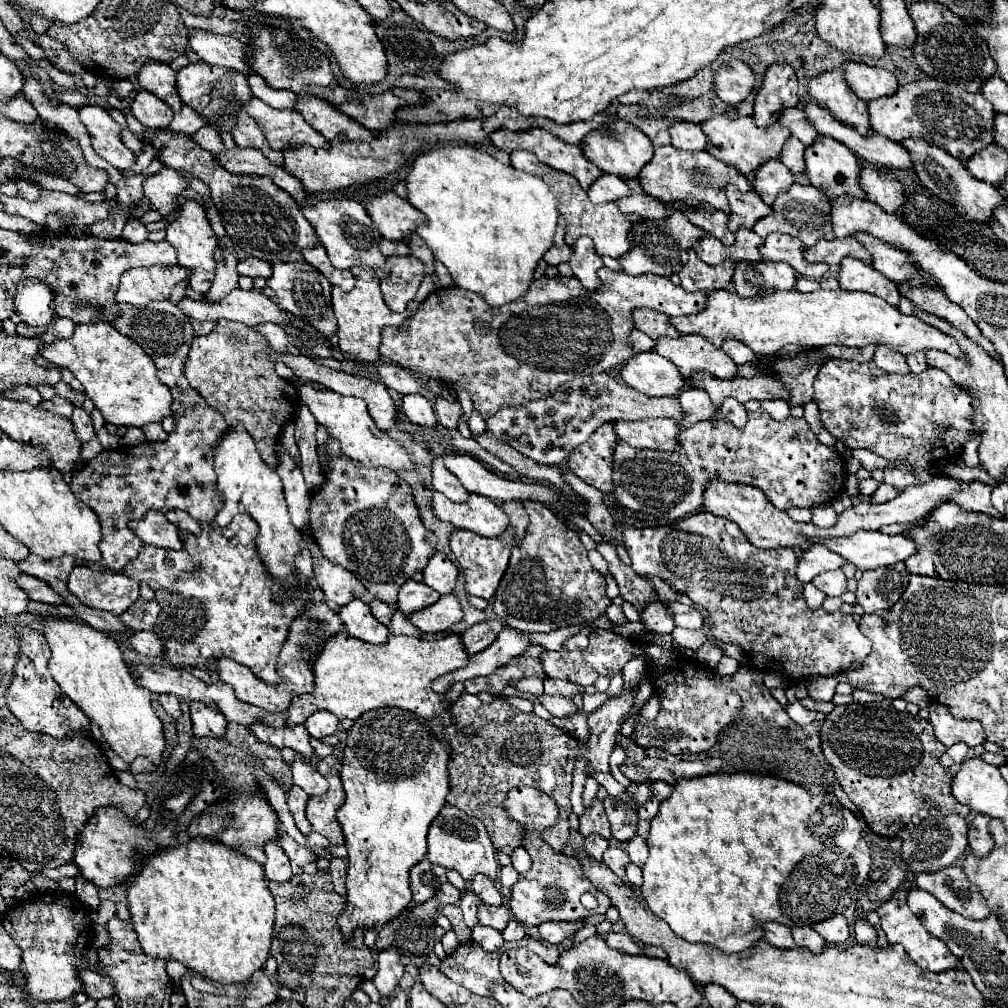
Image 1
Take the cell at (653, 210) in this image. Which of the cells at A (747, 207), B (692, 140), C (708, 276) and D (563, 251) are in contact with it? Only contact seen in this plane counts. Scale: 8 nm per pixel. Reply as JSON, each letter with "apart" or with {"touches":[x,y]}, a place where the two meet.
{"A":"apart","B":"apart","C":"apart","D":"apart"}

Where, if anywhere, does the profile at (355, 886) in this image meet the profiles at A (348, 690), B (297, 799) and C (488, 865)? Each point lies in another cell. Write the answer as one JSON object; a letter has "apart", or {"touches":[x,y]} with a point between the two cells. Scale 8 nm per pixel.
{"A":{"touches":[396,707]},"B":"apart","C":{"touches":[428,829]}}

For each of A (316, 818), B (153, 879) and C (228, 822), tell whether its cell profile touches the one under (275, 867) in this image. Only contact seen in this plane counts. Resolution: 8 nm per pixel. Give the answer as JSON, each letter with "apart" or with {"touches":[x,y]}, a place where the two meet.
{"A":"apart","B":{"touches":[264,873]},"C":{"touches":[264,850]}}

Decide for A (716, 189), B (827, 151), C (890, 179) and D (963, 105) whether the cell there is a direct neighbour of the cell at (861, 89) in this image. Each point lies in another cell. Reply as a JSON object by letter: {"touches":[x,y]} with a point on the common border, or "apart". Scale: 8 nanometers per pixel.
{"A":"apart","B":"apart","C":"apart","D":{"touches":[884,96]}}

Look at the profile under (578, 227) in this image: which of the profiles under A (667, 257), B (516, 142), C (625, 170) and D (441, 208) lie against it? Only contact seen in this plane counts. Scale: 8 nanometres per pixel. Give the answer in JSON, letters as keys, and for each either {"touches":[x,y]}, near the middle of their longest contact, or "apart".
{"A":{"touches":[629,239]},"B":{"touches":[551,167]},"C":"apart","D":{"touches":[544,181]}}

